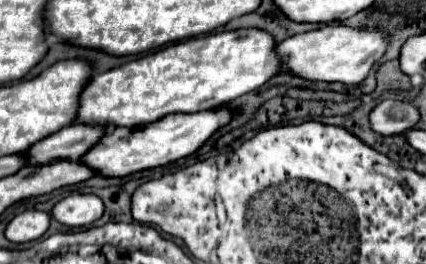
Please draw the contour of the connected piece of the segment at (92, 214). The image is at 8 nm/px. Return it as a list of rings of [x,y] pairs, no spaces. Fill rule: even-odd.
[[[70,195],[54,205],[52,219],[66,227],[86,227],[98,221],[104,213],[104,205],[96,195]]]

